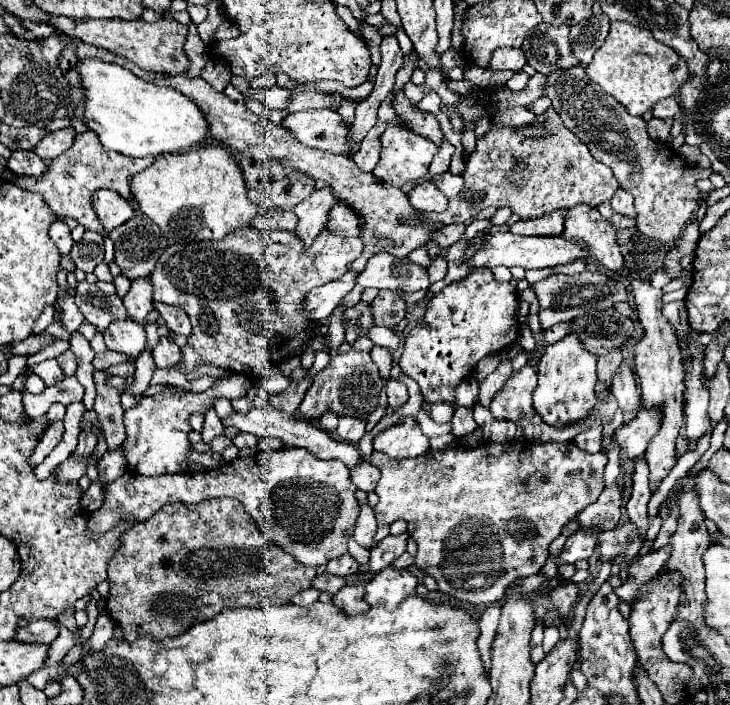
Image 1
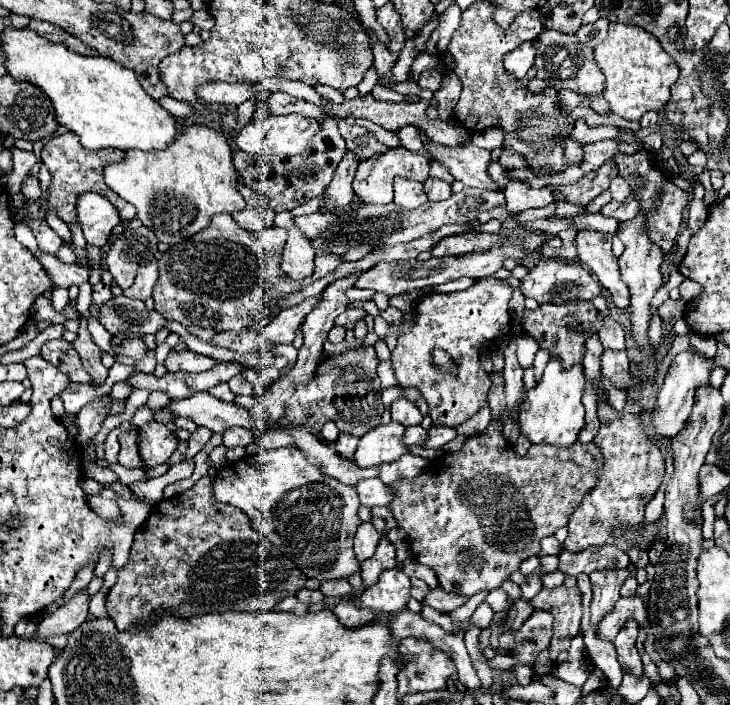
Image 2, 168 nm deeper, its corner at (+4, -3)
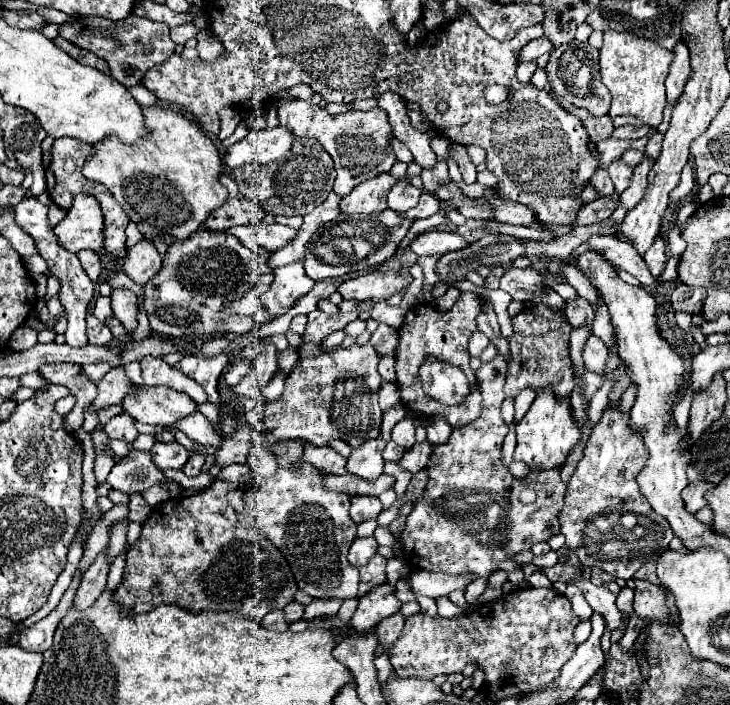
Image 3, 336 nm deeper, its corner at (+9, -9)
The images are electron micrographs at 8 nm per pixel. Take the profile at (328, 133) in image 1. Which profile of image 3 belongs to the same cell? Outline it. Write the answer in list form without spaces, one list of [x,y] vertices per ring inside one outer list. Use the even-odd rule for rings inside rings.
[[[282,125],[266,127],[262,131],[250,131],[244,139],[228,147],[224,163],[230,169],[236,169],[246,163],[276,161],[290,151],[294,139],[294,133],[290,129],[284,129]]]

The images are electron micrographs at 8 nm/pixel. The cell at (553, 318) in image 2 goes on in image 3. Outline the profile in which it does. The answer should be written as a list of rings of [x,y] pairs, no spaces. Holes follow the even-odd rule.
[[[530,305],[516,317],[512,317],[514,335],[510,339],[510,361],[506,371],[506,397],[516,393],[524,387],[542,389],[552,385],[556,397],[570,395],[574,389],[574,373],[572,361],[568,355],[568,337],[572,327],[564,317],[564,309],[554,311],[548,305]]]

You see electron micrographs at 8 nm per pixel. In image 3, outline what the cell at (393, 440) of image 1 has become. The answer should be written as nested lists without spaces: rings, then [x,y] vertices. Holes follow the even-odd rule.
[[[382,437],[370,439],[364,445],[360,445],[358,449],[352,451],[352,455],[348,457],[348,473],[358,475],[362,479],[376,479],[382,475],[384,469],[384,459],[382,459],[382,449],[384,449],[386,441]]]

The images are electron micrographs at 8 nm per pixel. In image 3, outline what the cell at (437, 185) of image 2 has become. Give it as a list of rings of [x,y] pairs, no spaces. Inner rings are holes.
[[[424,191],[424,193],[420,195],[420,201],[418,201],[418,205],[416,205],[414,209],[406,211],[406,213],[404,213],[404,217],[408,217],[408,219],[430,217],[430,215],[432,215],[432,213],[436,213],[438,209],[440,209],[440,199],[438,199],[434,193],[428,193],[428,191]]]

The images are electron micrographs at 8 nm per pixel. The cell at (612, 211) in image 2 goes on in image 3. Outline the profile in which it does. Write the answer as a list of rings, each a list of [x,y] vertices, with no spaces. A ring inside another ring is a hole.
[[[648,157],[648,159],[642,159],[642,163],[638,163],[638,165],[634,167],[632,183],[630,183],[630,187],[620,195],[620,201],[618,201],[618,205],[624,207],[626,211],[634,209],[634,207],[642,201],[642,197],[644,197],[644,193],[646,193],[646,185],[648,185],[646,177],[648,177],[648,171],[650,171],[652,163],[654,163],[654,159]]]

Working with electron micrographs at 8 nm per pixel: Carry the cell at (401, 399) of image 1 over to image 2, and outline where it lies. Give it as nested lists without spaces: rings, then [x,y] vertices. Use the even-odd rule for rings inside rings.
[[[397,399],[391,405],[391,419],[409,427],[409,425],[419,425],[423,417],[421,417],[419,409],[415,407],[415,403],[411,403],[407,399]]]

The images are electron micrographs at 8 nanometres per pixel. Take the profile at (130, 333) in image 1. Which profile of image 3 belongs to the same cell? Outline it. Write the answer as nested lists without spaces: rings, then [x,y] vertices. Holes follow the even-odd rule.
[[[142,357],[140,359],[140,367],[142,367],[142,379],[144,385],[150,387],[170,387],[182,393],[188,393],[194,401],[198,401],[198,405],[206,403],[206,393],[200,385],[196,385],[196,381],[192,381],[190,377],[180,375],[178,369],[174,369],[172,365],[166,365],[160,357]]]

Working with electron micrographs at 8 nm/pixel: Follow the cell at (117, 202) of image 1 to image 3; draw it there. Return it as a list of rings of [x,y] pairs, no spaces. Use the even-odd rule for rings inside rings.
[[[76,195],[70,211],[54,229],[60,245],[68,251],[100,251],[104,243],[104,215],[92,195]]]

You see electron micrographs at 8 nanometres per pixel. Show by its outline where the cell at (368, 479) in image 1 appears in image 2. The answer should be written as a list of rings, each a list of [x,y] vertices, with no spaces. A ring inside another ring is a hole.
[[[365,479],[355,485],[359,493],[359,501],[365,507],[389,507],[389,503],[395,499],[395,493],[391,487],[387,487],[381,479]]]

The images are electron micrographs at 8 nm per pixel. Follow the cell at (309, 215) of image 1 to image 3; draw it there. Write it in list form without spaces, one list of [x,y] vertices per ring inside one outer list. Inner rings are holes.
[[[294,261],[286,267],[278,267],[274,269],[274,281],[270,289],[264,293],[260,307],[270,317],[284,315],[294,305],[294,301],[306,295],[312,287],[314,287],[314,281],[306,277],[302,261]]]

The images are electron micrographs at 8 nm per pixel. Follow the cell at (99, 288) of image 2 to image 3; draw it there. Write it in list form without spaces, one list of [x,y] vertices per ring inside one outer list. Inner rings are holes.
[[[94,313],[86,315],[86,325],[88,325],[88,339],[92,345],[106,345],[112,339],[112,331],[100,323]]]

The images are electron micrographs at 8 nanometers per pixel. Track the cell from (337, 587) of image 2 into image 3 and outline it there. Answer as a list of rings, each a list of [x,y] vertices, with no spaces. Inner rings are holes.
[[[312,599],[312,603],[306,605],[302,619],[312,619],[320,615],[336,615],[340,605],[342,605],[340,599]]]

